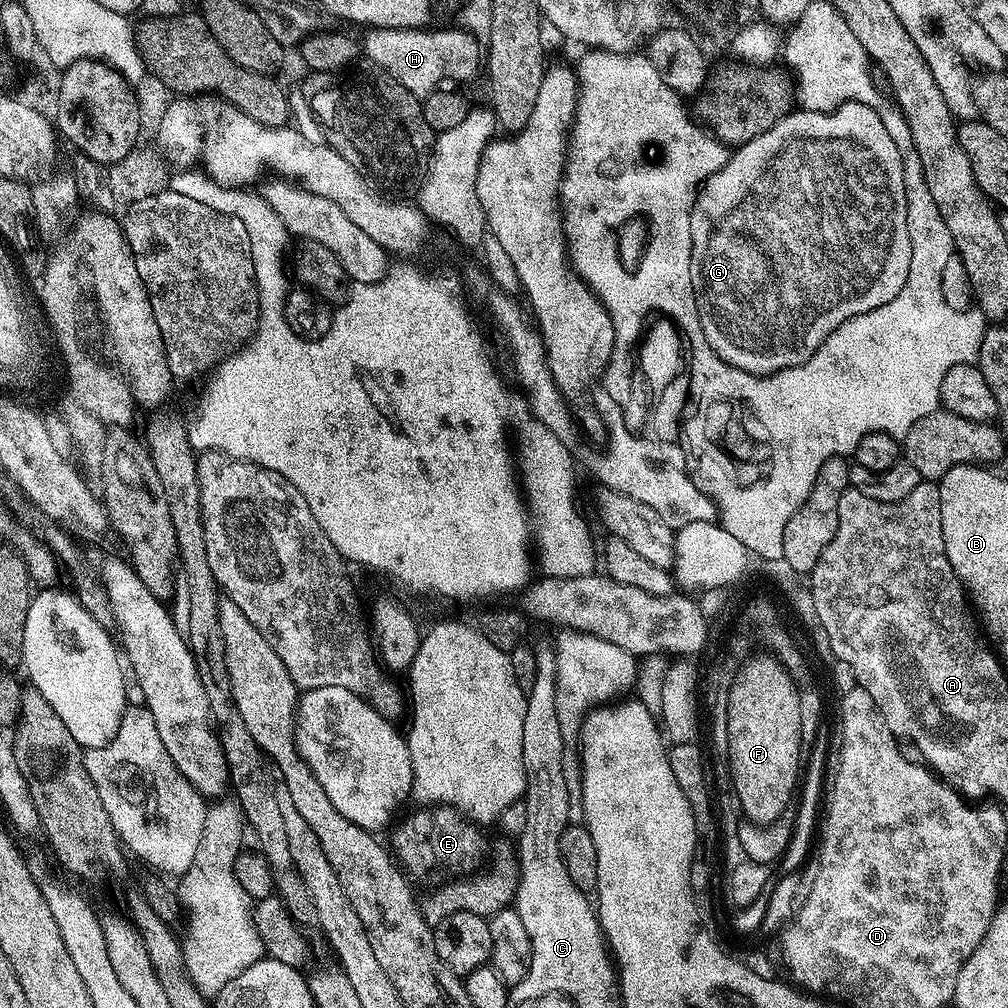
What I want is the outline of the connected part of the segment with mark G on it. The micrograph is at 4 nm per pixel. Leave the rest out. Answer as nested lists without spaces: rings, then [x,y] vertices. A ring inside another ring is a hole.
[[[850,100],[832,109],[831,112],[806,112],[803,110],[789,111],[781,116],[779,122],[770,130],[766,130],[762,134],[758,134],[758,138],[750,138],[750,142],[739,145],[729,155],[726,166],[722,166],[722,170],[718,170],[709,180],[701,184],[699,192],[696,194],[696,201],[692,207],[690,214],[690,242],[692,243],[692,295],[696,297],[696,305],[698,306],[698,314],[702,322],[702,330],[706,334],[706,342],[710,342],[712,351],[717,356],[721,356],[730,368],[737,368],[743,372],[749,372],[755,376],[770,376],[773,372],[780,372],[784,368],[793,368],[802,362],[806,362],[816,352],[816,347],[824,341],[834,330],[838,330],[838,326],[842,326],[842,322],[846,322],[850,318],[854,318],[858,314],[866,314],[870,310],[874,310],[878,306],[882,306],[886,302],[890,302],[890,298],[894,298],[898,294],[898,290],[902,290],[902,286],[906,282],[906,278],[910,274],[910,234],[906,230],[906,186],[904,185],[904,157],[898,154],[898,146],[894,146],[894,138],[890,138],[890,134],[886,130],[886,126],[882,126],[882,118],[878,118],[878,114],[874,114],[874,110],[870,106],[860,104],[857,100]]]

